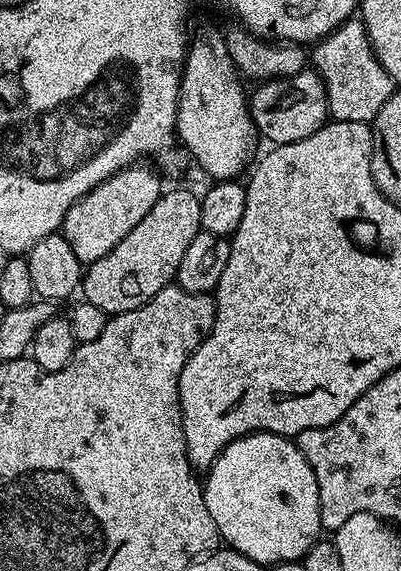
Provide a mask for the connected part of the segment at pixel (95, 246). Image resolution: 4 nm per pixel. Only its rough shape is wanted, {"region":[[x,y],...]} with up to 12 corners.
{"region":[[134,165],[65,213],[82,264],[107,256],[163,190],[133,186]]}

